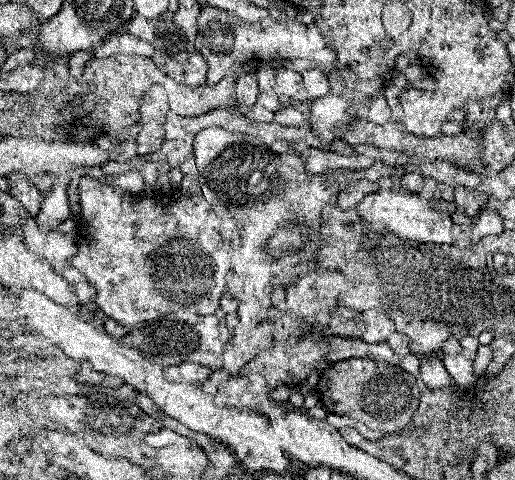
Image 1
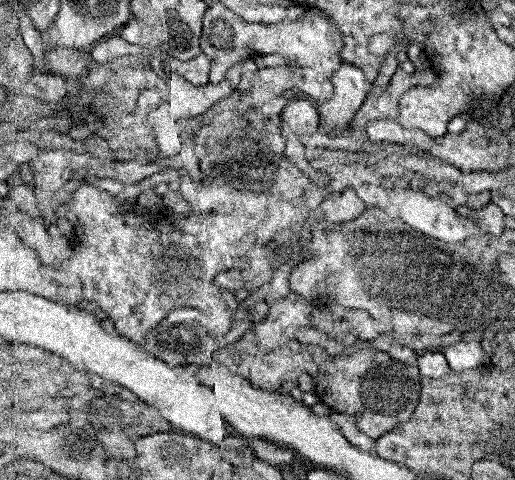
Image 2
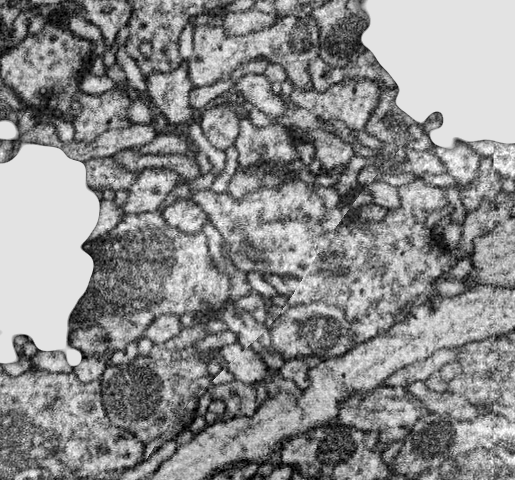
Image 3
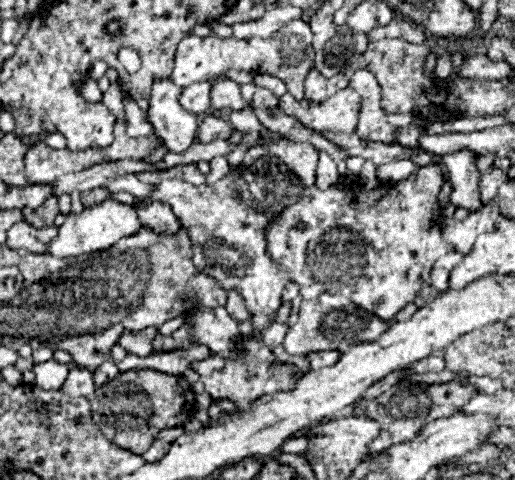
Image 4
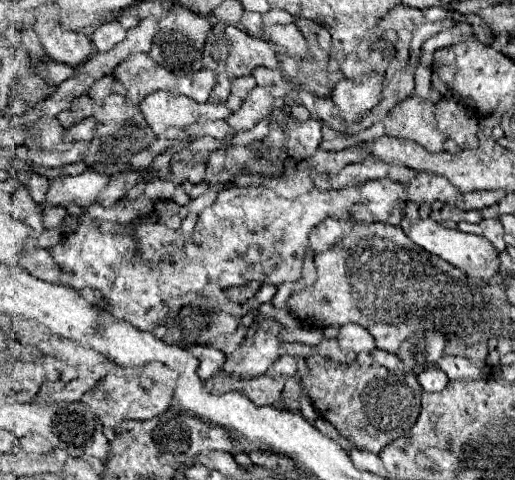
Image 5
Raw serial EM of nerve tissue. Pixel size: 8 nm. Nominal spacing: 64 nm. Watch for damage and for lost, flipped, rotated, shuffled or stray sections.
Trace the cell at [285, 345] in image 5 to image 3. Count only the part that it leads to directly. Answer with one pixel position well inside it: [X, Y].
[220, 340]

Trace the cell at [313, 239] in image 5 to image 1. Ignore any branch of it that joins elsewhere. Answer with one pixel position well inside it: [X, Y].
[353, 194]

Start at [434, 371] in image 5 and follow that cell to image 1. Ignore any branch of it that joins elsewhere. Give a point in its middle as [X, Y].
[433, 374]

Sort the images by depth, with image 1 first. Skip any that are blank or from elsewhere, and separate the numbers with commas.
1, 4, 2, 3, 5

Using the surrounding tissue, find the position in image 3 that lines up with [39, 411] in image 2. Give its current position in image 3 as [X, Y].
[469, 406]

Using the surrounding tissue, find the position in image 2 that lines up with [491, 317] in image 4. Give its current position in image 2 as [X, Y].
[24, 333]

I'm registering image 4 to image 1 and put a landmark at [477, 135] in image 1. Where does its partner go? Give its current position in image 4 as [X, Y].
[33, 148]

